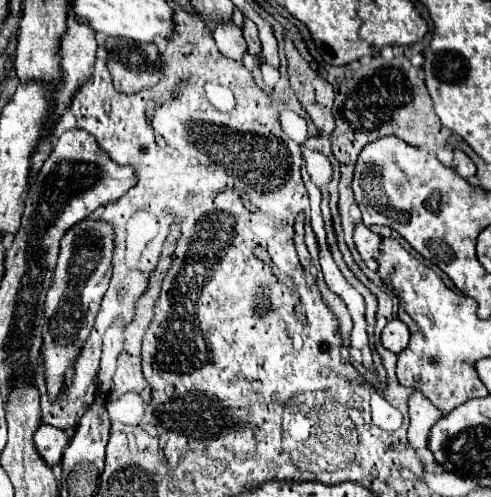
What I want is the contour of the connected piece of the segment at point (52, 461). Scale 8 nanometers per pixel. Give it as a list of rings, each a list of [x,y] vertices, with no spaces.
[[[41,423],[39,429],[35,431],[35,447],[37,453],[41,455],[41,459],[51,467],[51,465],[59,465],[61,457],[63,457],[63,449],[67,447],[69,437],[65,435],[63,429],[57,429],[53,425]]]

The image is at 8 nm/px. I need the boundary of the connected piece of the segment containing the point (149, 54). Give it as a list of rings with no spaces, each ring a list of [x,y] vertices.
[[[107,37],[107,67],[113,85],[121,93],[137,93],[159,83],[161,57],[153,43],[137,43],[125,37]]]

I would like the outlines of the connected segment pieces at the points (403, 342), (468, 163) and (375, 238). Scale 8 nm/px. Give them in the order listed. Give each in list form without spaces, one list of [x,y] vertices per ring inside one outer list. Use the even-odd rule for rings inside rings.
[[[393,319],[383,331],[381,331],[381,343],[385,349],[389,349],[391,353],[399,355],[399,351],[403,351],[407,347],[409,341],[409,333],[407,333],[407,325],[403,325],[403,321]]]
[[[453,149],[453,169],[463,177],[463,179],[473,179],[475,175],[475,165],[473,161],[461,151],[461,149]]]
[[[357,223],[355,233],[353,233],[353,241],[355,241],[355,247],[357,247],[361,259],[365,259],[365,261],[375,259],[375,249],[379,249],[379,241],[381,241],[379,235],[369,231],[363,223]]]

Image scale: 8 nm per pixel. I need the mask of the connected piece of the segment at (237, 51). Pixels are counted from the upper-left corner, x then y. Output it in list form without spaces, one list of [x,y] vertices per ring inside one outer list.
[[[215,25],[213,31],[213,39],[217,43],[217,49],[223,57],[233,59],[233,61],[241,61],[245,51],[247,51],[247,43],[243,39],[243,33],[237,25]]]

